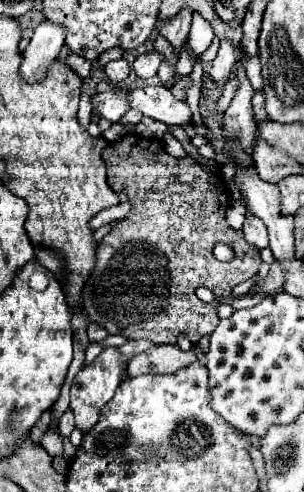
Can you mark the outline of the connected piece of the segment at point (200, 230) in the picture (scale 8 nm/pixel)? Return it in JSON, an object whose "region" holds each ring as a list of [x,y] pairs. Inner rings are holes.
{"region":[[[111,143],[111,145],[105,149],[105,159],[109,161],[109,165],[107,165],[107,183],[109,183],[109,187],[111,187],[115,193],[125,193],[125,195],[127,195],[127,199],[129,199],[129,203],[131,203],[131,211],[129,211],[129,215],[127,215],[125,219],[115,221],[113,227],[111,227],[111,231],[97,243],[95,267],[93,267],[93,271],[89,273],[89,277],[87,277],[85,285],[83,285],[83,291],[81,291],[83,311],[87,313],[89,321],[93,321],[93,323],[101,325],[103,329],[107,329],[109,335],[123,335],[123,337],[127,337],[127,339],[149,339],[149,341],[153,341],[153,343],[159,345],[159,343],[175,343],[175,341],[177,341],[177,335],[179,335],[179,333],[185,333],[185,335],[191,339],[191,343],[197,343],[203,335],[213,333],[213,329],[217,327],[217,321],[219,321],[219,317],[217,317],[219,299],[231,295],[231,291],[233,291],[235,285],[239,285],[239,283],[243,283],[243,281],[247,281],[247,279],[251,279],[251,277],[257,275],[259,263],[261,263],[259,249],[253,247],[253,245],[249,245],[249,243],[245,241],[245,237],[243,237],[241,231],[235,231],[235,229],[231,229],[231,227],[227,225],[227,221],[225,221],[225,211],[227,211],[229,205],[231,205],[231,193],[229,193],[229,187],[223,185],[223,177],[221,177],[221,175],[209,173],[207,167],[203,167],[199,161],[195,161],[195,159],[191,159],[191,157],[183,157],[183,159],[171,157],[171,161],[169,161],[169,155],[165,155],[165,161],[159,161],[159,155],[157,155],[157,161],[133,161],[133,163],[117,161],[117,163],[111,163],[111,161],[113,161],[113,153],[115,153],[113,147],[115,147],[115,143]],[[219,241],[221,241],[221,243],[227,243],[227,245],[231,245],[231,247],[235,249],[235,253],[237,253],[235,261],[231,261],[231,263],[221,263],[221,261],[217,261],[217,259],[213,257],[213,247],[215,247],[215,243],[219,243]],[[199,287],[211,289],[215,295],[219,295],[219,299],[213,301],[213,303],[203,303],[203,301],[195,295],[195,291],[197,291]]]}

